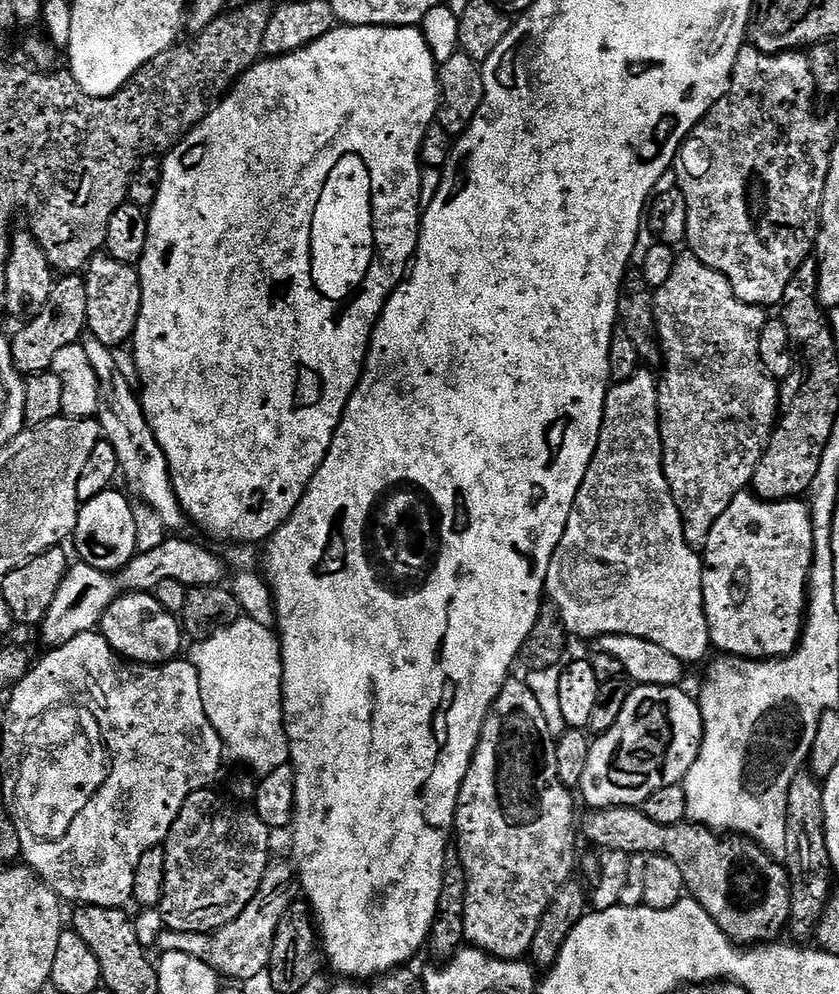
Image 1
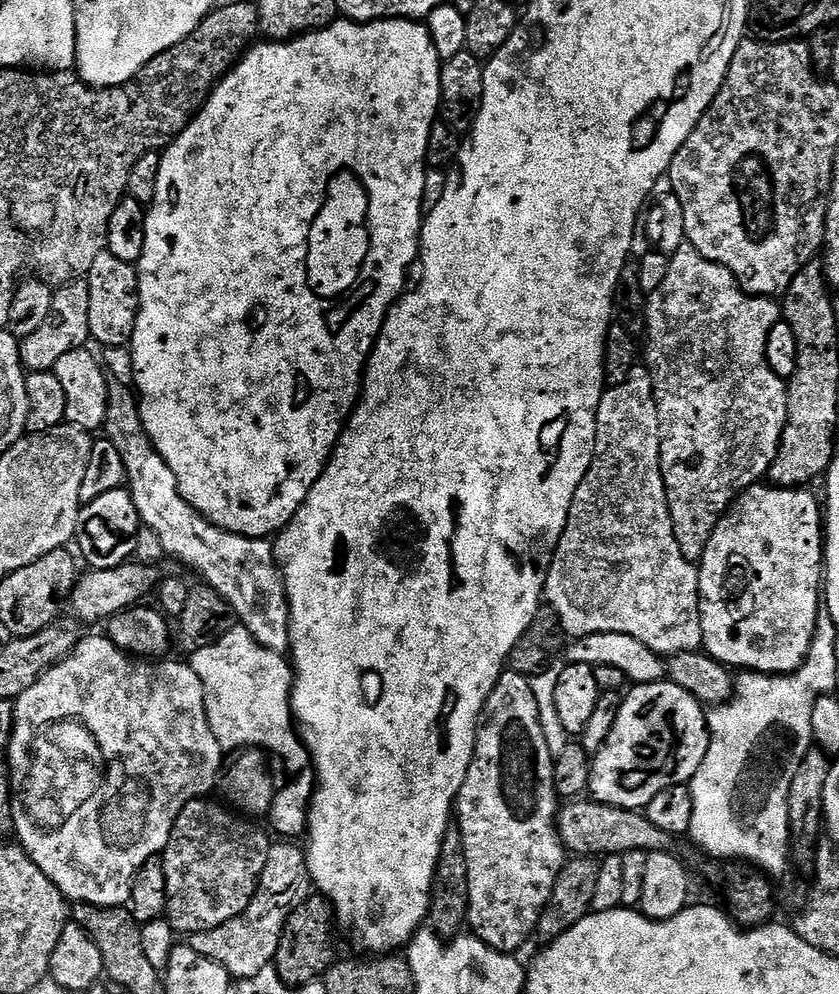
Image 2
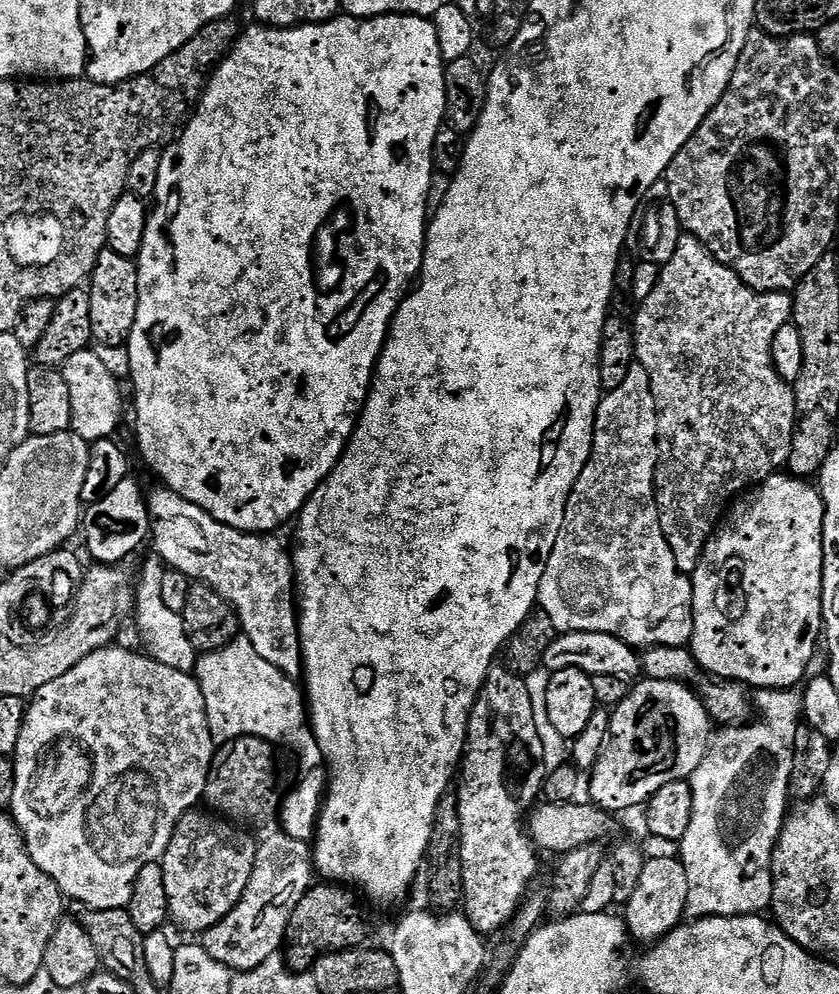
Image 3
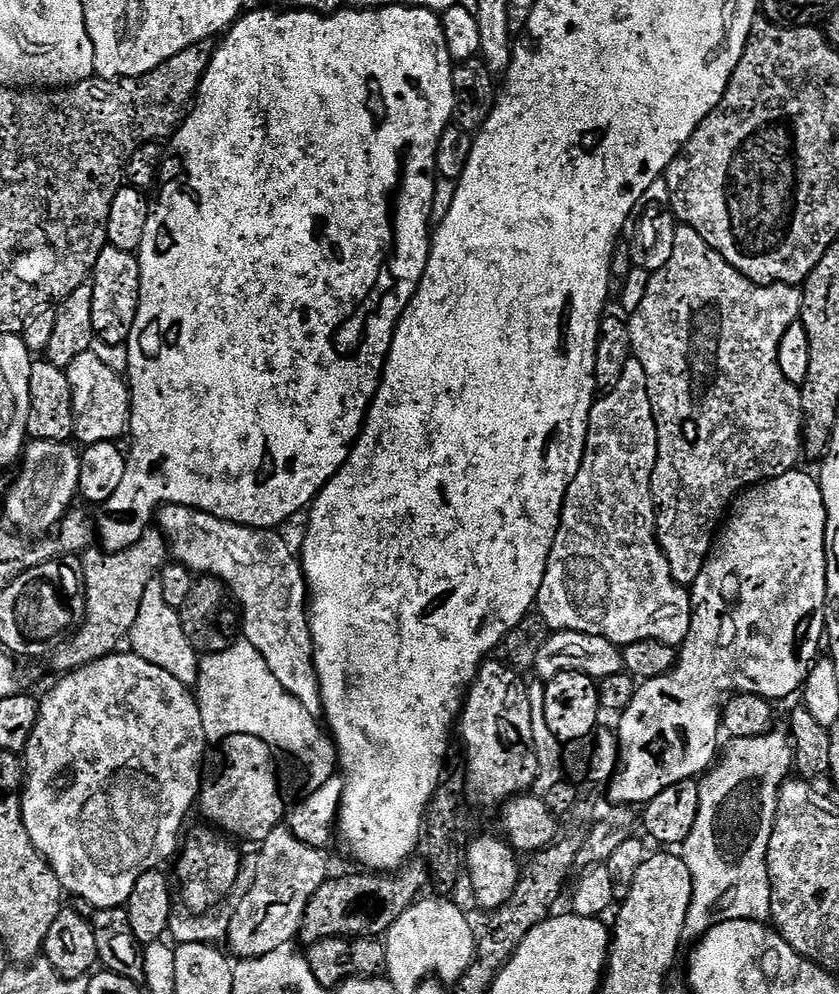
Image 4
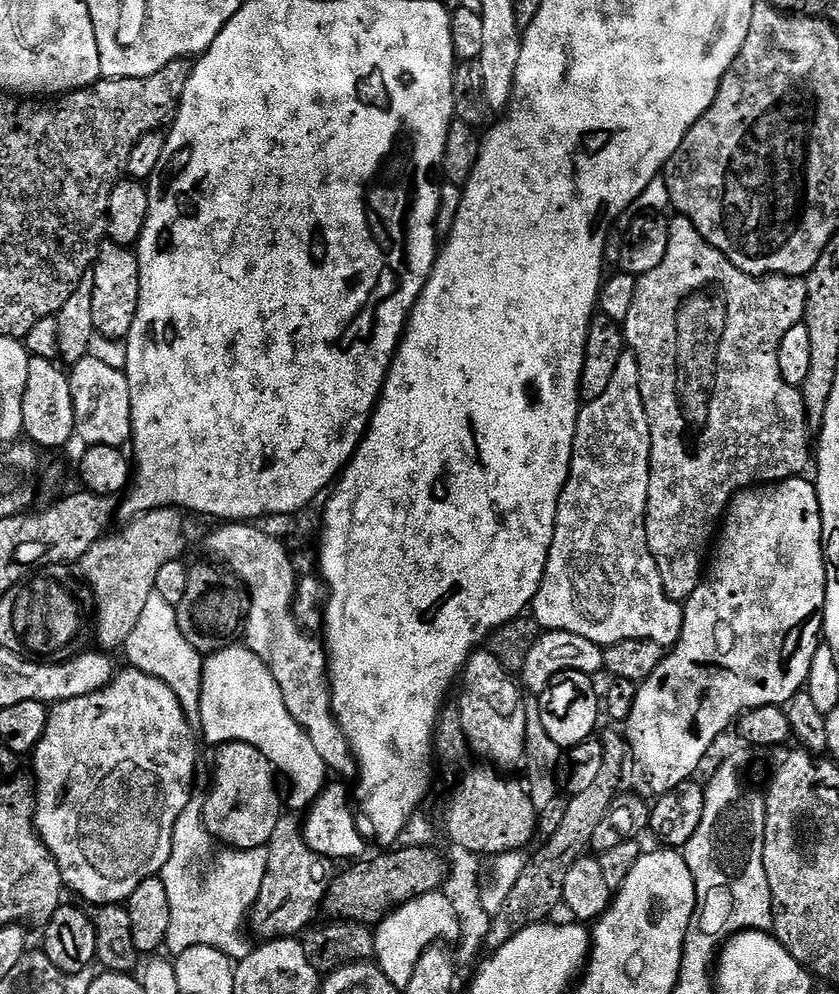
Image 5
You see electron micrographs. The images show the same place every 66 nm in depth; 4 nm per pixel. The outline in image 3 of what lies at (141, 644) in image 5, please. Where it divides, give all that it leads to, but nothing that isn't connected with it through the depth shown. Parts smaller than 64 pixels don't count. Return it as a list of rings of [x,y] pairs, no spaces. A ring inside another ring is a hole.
[[[152,554],[144,564],[140,576],[138,572],[138,583],[136,590],[136,607],[134,609],[134,624],[140,627],[140,632],[144,635],[144,644],[147,655],[153,660],[162,662],[165,666],[170,666],[170,670],[182,670],[191,673],[196,667],[198,653],[190,642],[186,634],[183,615],[166,606],[166,601],[162,599],[162,574],[165,572],[165,565],[159,556]]]

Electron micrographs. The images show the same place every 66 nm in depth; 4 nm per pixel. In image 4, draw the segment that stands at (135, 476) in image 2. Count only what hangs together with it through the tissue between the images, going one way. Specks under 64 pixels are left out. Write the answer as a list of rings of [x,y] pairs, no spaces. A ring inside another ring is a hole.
[[[181,504],[164,506],[159,509],[159,531],[168,542],[170,556],[175,563],[184,564],[194,574],[212,576],[221,580],[236,597],[236,603],[242,613],[242,636],[250,641],[254,650],[266,658],[270,674],[281,683],[303,709],[313,717],[323,713],[321,706],[321,688],[318,682],[316,663],[313,660],[312,630],[308,622],[307,580],[303,563],[294,556],[280,532],[266,528],[247,528],[245,524],[231,524],[228,520],[204,516],[201,518],[196,509],[184,508]]]

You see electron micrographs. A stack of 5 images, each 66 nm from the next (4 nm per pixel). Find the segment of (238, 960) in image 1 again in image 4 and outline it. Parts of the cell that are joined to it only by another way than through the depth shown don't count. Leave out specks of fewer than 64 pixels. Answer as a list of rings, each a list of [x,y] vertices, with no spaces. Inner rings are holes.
[[[286,826],[276,827],[258,850],[252,882],[245,891],[248,893],[241,898],[236,913],[228,916],[227,951],[240,960],[253,960],[278,950],[278,946],[293,943],[300,935],[300,923],[310,898],[314,898],[314,890],[330,876],[325,853],[298,842]]]

